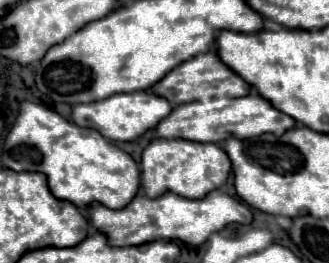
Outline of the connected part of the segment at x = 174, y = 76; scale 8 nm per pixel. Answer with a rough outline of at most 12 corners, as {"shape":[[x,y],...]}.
{"shape":[[216,53],[196,55],[152,93],[172,107],[244,97],[252,87]]}

